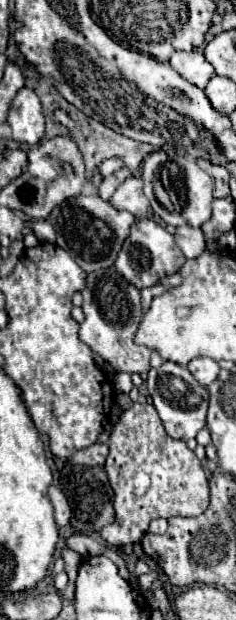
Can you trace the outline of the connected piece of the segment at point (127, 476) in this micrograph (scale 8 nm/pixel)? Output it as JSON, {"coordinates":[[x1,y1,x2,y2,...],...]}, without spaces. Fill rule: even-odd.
{"coordinates":[[135,401,121,413,109,437,105,473,115,491,115,521,99,533,113,547,139,543,153,519,175,515,199,517,209,505,209,487,201,461,185,441,177,441,165,433,153,405]]}

